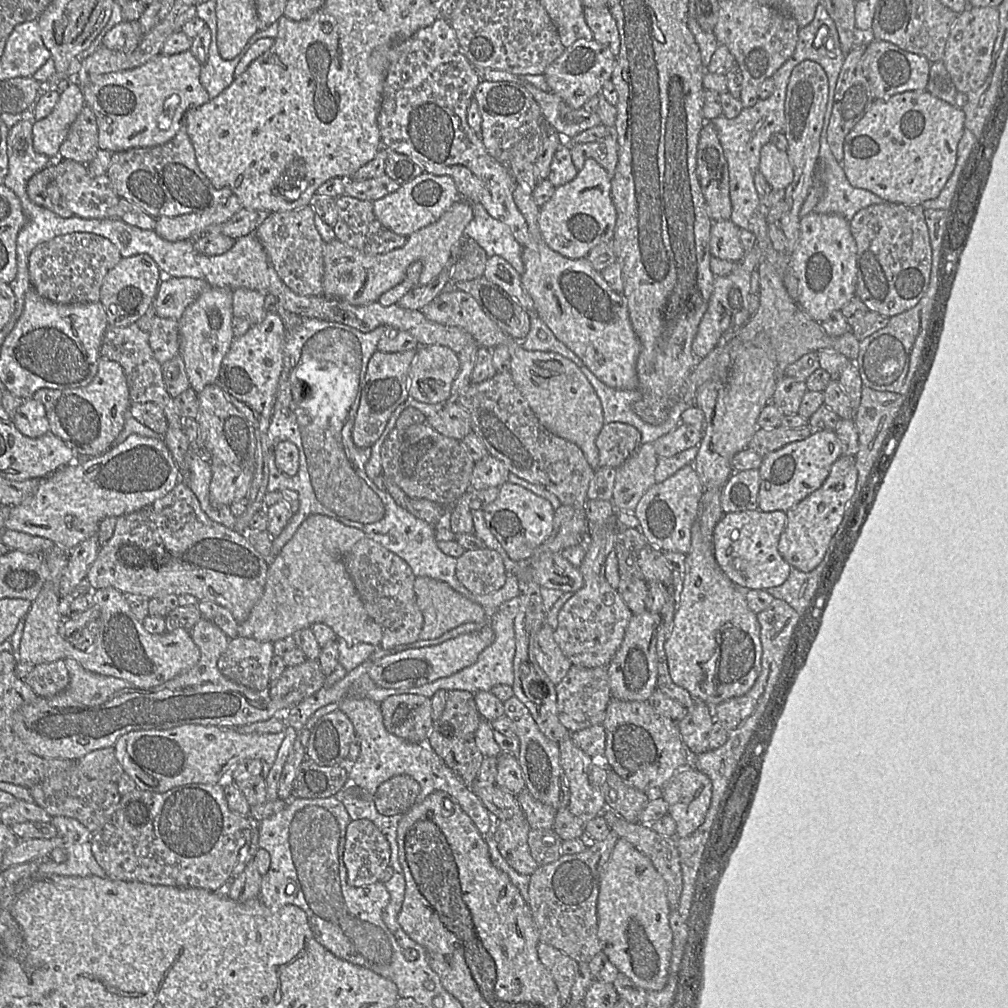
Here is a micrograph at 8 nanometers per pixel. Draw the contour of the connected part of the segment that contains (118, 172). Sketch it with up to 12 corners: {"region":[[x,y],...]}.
{"region":[[184,124],[165,144],[112,153],[119,197],[156,219],[233,195],[200,170]]}

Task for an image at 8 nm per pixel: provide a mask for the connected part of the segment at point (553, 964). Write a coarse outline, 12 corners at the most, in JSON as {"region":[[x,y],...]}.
{"region":[[542,941],[539,960],[567,1006],[579,963]]}

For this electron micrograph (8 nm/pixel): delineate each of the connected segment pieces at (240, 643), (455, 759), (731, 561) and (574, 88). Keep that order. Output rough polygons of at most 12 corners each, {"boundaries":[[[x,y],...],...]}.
{"boundaries":[[[237,636],[217,667],[255,691],[270,687],[273,642]],[[448,691],[428,744],[471,787],[485,756],[475,694]],[[724,513],[713,530],[719,566],[766,590],[792,566],[778,551],[787,514]],[[594,39],[567,47],[543,73],[582,108],[610,80],[615,56]]]}

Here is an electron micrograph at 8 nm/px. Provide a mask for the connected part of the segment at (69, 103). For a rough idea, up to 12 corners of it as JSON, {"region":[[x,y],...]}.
{"region":[[73,82],[51,113],[32,127],[33,148],[57,159],[68,131],[86,106]]}

